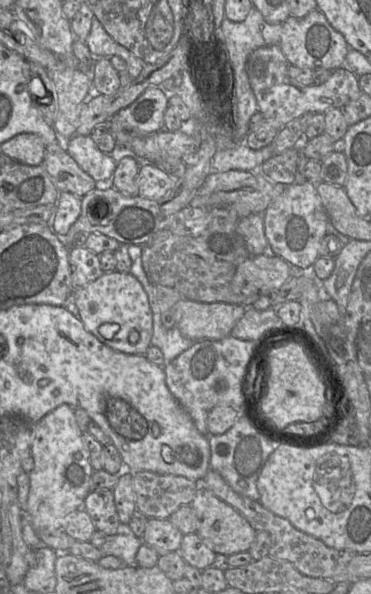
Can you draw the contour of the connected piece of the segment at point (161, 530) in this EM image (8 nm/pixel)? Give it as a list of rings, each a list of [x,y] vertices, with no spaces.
[[[148,518],[141,540],[162,556],[178,552],[183,536],[168,519]]]

